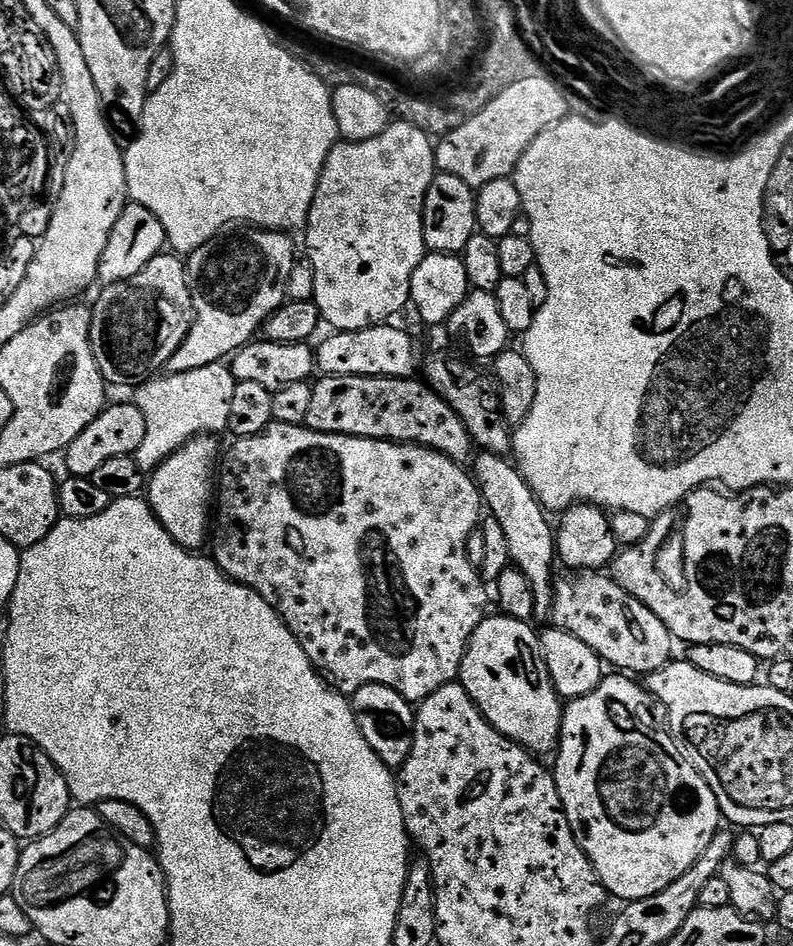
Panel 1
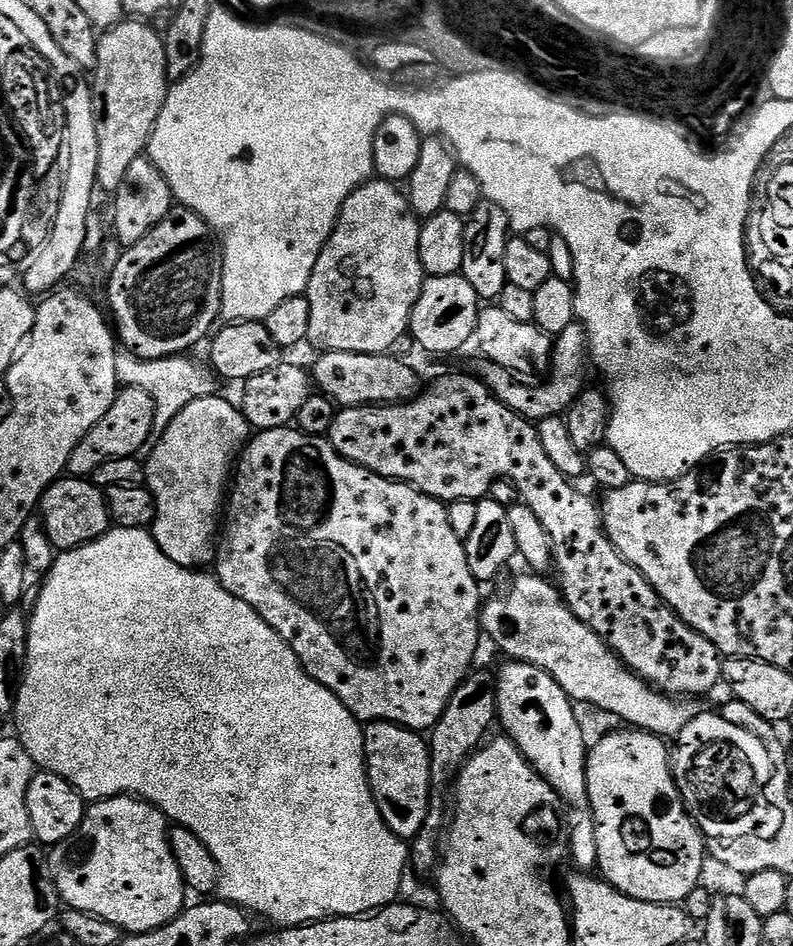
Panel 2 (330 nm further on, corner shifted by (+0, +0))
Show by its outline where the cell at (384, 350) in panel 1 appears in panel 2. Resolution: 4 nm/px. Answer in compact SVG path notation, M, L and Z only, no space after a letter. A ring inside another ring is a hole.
M577 322L566 326L564 333L555 337L550 371L546 376L548 381L546 381L545 384L536 384L533 388L528 385L531 383L518 378L517 373L510 371L508 368L498 366L494 362L486 359L481 359L479 363L479 379L484 381L484 385L486 385L506 407L514 410L520 416L526 417L527 420L539 422L551 416L559 416L567 413L572 403L586 391L587 384L584 383L588 380L588 368L590 372L588 332L585 330L583 324Z

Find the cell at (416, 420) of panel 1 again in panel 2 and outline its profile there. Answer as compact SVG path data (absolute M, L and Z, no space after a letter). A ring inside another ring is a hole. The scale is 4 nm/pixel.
M475 375L472 376L444 376L441 380L434 381L429 388L427 385L416 399L406 400L403 404L360 404L356 408L341 407L339 411L337 411L326 439L329 440L334 446L334 450L342 458L346 458L350 462L354 462L374 474L384 476L388 480L399 480L405 484L410 484L420 492L434 497L435 500L443 500L445 502L451 502L453 500L475 500L479 502L491 493L488 491L491 490L492 483L494 483L495 480L504 480L509 476L509 478L520 487L520 492L524 495L521 496L523 503L527 504L530 510L534 510L538 522L542 522L546 534L552 537L554 572L560 575L560 580L558 579L560 595L564 603L568 605L569 610L571 610L587 628L594 630L594 634L601 636L601 638L608 643L608 647L611 648L632 671L640 673L649 684L663 690L667 695L673 698L696 698L692 696L704 696L707 692L714 691L716 683L718 685L721 683L724 674L724 660L718 649L714 646L714 642L710 642L702 634L698 634L698 630L694 630L690 627L690 625L659 596L654 590L654 586L650 586L650 582L646 582L646 578L643 574L634 566L630 566L630 562L626 562L622 558L622 554L618 554L618 550L610 542L610 538L604 532L604 523L600 517L599 503L597 503L595 499L592 501L586 493L579 492L579 490L572 485L575 483L573 483L569 477L564 476L562 470L558 470L558 466L554 466L554 462L550 462L550 457L547 456L545 448L542 447L542 438L538 438L536 424L531 420L527 420L526 417L520 416L514 410L510 410L484 385L483 380L477 378Z

